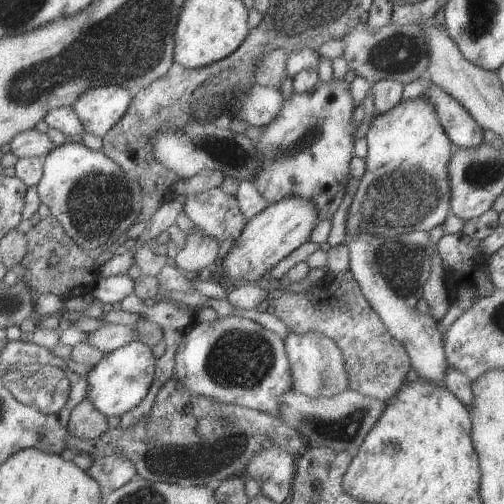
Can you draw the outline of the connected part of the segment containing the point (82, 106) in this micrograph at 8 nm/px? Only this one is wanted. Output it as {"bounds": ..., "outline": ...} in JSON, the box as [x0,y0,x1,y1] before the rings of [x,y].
{"bounds":[73,85,133,137],"outline":[[[103,85],[87,89],[73,102],[84,132],[102,137],[130,105],[133,93],[119,85]]]}

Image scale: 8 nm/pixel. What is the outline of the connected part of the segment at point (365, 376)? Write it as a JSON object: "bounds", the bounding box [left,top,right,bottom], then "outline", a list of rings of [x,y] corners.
{"bounds":[271,268,411,402],"outline":[[[348,268],[326,275],[305,292],[284,291],[271,305],[272,314],[285,324],[287,330],[299,334],[319,331],[337,345],[344,358],[349,389],[385,402],[405,382],[411,368],[410,358],[403,345],[387,332],[373,312]]]}

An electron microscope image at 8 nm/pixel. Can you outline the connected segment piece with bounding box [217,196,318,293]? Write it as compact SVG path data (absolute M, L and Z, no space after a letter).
M288 196L267 205L253 218L247 219L232 247L219 260L217 277L229 282L229 284L220 284L224 293L249 281L265 278L279 260L309 240L309 234L317 224L317 215L316 208L306 198Z

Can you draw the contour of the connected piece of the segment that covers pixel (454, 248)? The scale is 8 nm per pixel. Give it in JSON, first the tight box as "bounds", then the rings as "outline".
{"bounds":[436,231,495,334],"outline":[[[459,231],[444,234],[436,243],[436,252],[445,272],[444,283],[449,299],[449,308],[438,320],[439,330],[443,334],[477,299],[489,296],[495,288],[488,271],[487,255],[479,247],[477,239],[460,234]]]}

